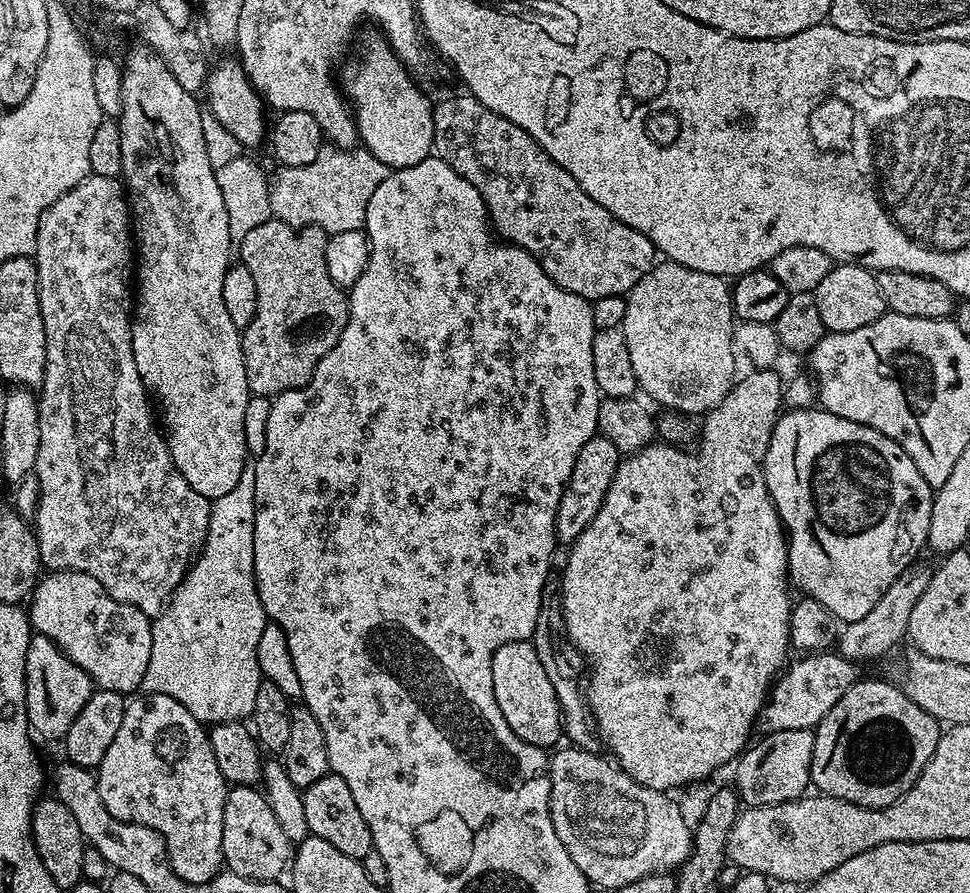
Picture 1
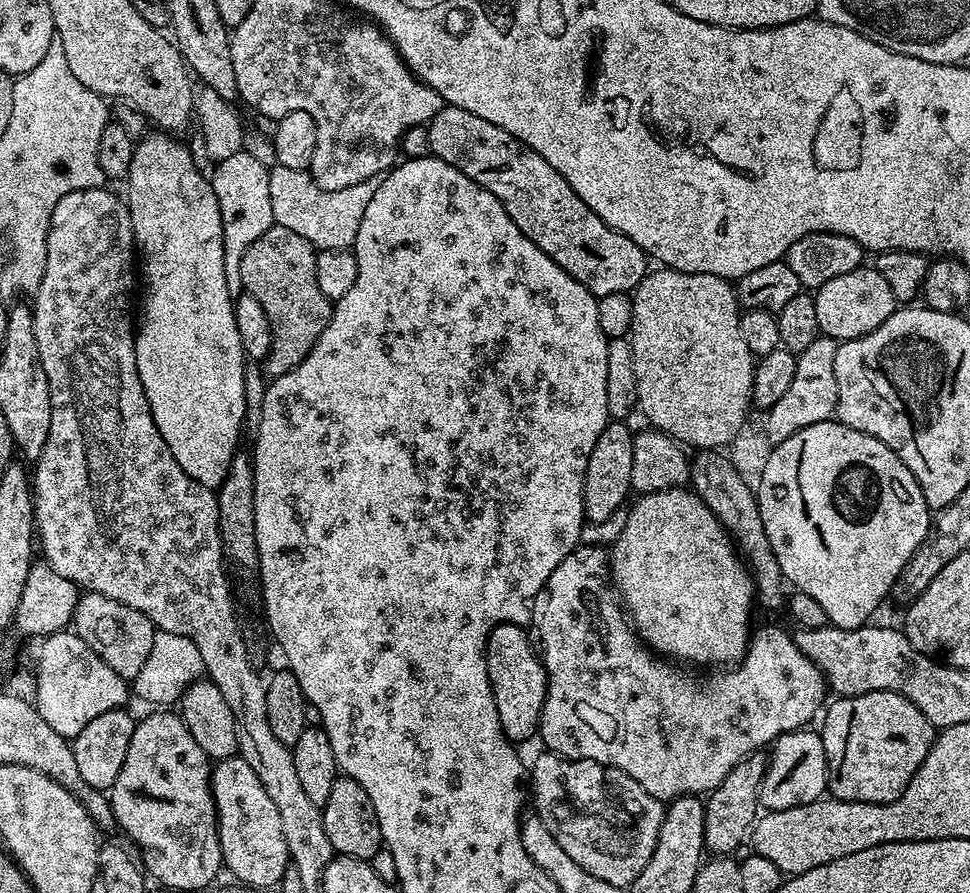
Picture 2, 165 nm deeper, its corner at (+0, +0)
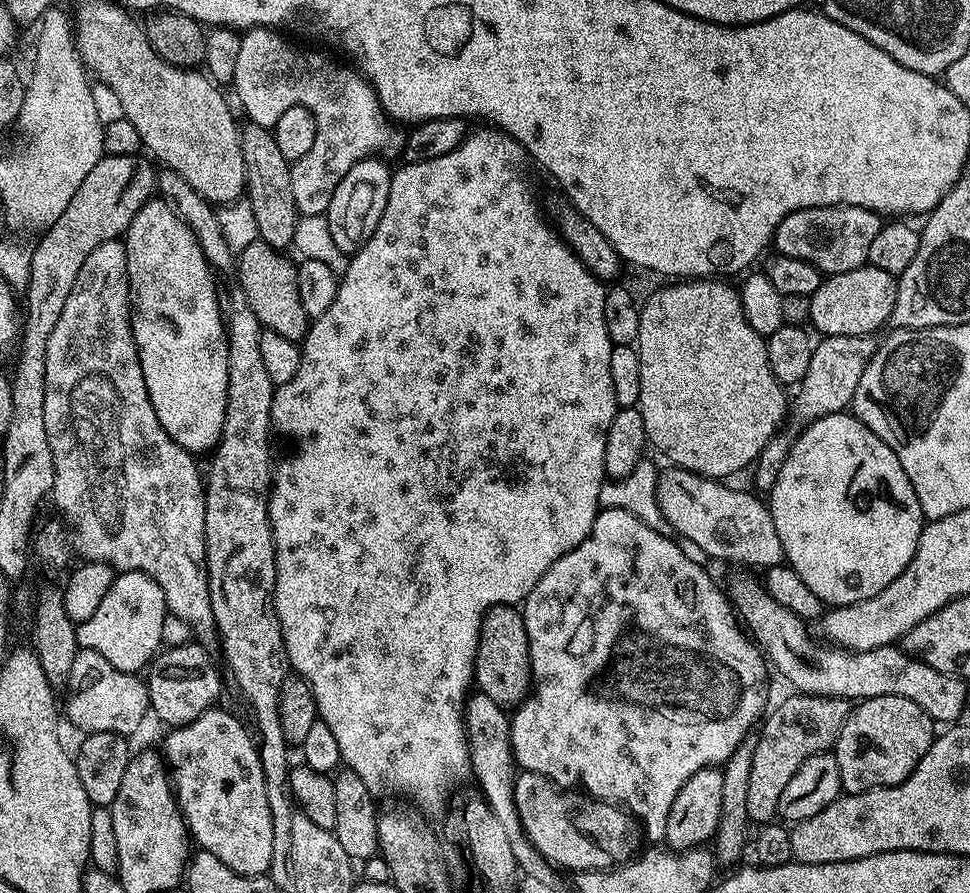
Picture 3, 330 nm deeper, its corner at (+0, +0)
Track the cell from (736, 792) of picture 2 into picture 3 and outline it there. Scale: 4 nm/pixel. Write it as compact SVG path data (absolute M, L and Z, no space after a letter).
M791 695L773 712L771 709L767 713L756 736L754 762L750 765L750 787L746 793L746 810L749 821L756 823L757 820L760 826L777 819L778 798L782 798L786 782L798 774L798 766L802 766L808 756L835 749L836 739L850 711L849 701L837 696Z

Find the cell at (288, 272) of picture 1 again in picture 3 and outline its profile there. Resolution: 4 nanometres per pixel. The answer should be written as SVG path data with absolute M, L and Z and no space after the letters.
M256 239L238 252L234 272L240 275L238 288L244 292L261 325L269 332L282 334L282 338L300 342L308 335L310 318L302 310L302 298L298 298L297 265L284 256L287 255L283 251L271 248L265 240Z

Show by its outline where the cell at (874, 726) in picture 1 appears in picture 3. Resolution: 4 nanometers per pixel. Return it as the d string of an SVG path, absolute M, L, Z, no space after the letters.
M879 696L861 700L849 711L836 739L834 755L845 793L875 788L893 788L902 783L922 762L934 739L934 722L910 698Z

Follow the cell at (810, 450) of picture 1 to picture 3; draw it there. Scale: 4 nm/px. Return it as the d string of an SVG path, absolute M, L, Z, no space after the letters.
M851 411L835 412L818 418L801 432L804 433L793 439L790 454L786 462L782 462L782 470L778 470L778 482L774 482L766 500L774 518L774 527L778 530L778 538L782 538L782 550L787 567L796 571L798 578L802 578L802 582L806 582L806 586L810 586L810 590L818 594L818 598L825 606L853 604L866 598L874 598L878 590L886 590L886 586L890 586L890 582L894 582L894 578L898 578L898 574L906 570L910 558L914 558L914 550L918 550L918 538L926 523L922 506L918 506L918 494L914 494L914 486L910 478L906 478L906 470L902 470L902 462L898 462L894 450L890 450L890 446L886 446L886 442L882 442L882 438L878 438L878 434L874 434L874 430L867 428L858 417L852 415Z

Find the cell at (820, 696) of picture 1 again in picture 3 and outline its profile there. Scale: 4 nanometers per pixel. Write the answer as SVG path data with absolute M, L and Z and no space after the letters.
M601 507L587 538L574 546L574 550L562 554L562 558L558 558L558 562L554 562L542 578L538 578L538 586L534 586L534 590L530 590L528 597L522 601L532 663L532 687L527 698L511 713L509 726L513 758L523 771L542 774L557 788L565 790L575 789L576 783L580 783L579 787L593 800L615 804L631 813L643 835L645 832L652 842L663 841L666 814L670 814L670 805L674 803L678 790L682 790L686 778L690 778L690 774L698 774L698 770L703 768L724 765L765 715L764 699L768 696L764 689L764 679L769 672L766 661L742 627L725 589L721 585L719 588L708 577L707 570L695 564L675 542L671 535L650 530L650 526L626 510Z

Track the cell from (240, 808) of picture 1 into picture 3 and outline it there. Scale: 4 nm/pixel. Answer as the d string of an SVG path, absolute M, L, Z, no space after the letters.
M220 707L208 708L194 722L173 727L164 740L162 755L170 769L176 801L180 803L191 839L195 843L197 840L203 851L226 862L230 870L244 876L262 876L270 866L270 854L274 854L274 826L270 826L270 802L266 802L260 750L249 725Z

